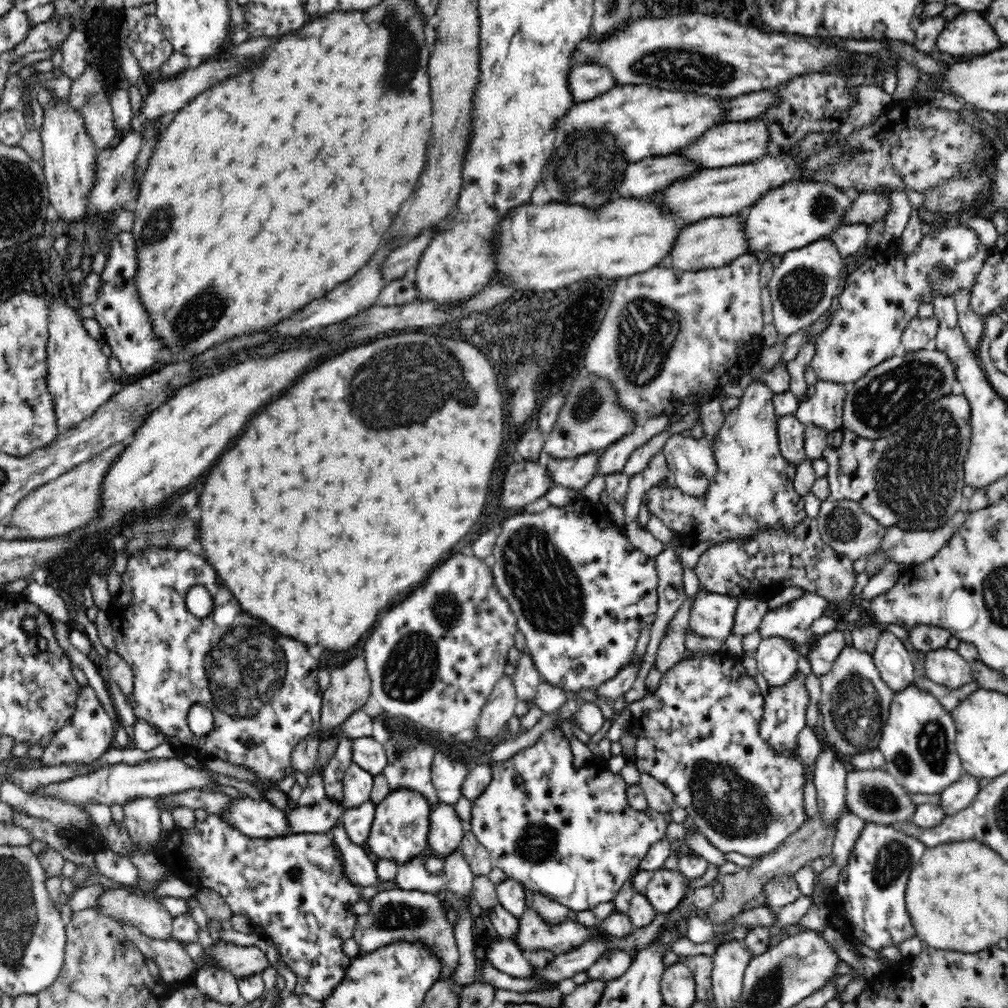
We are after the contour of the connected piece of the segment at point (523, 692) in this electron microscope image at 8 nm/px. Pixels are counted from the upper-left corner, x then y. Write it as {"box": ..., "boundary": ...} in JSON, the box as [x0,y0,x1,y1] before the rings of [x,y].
{"box":[513,651,542,700],"boundary":[[[520,651],[519,659],[513,673],[513,683],[516,689],[518,700],[532,700],[535,698],[537,688],[542,683],[542,678],[535,667],[531,654]]]}

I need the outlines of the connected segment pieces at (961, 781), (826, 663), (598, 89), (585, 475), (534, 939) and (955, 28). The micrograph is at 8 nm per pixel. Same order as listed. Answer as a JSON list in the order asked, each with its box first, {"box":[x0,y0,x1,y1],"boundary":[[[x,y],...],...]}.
[{"box":[941,772,981,814],"boundary":[[[964,772],[956,782],[941,792],[941,807],[946,814],[960,812],[972,804],[973,798],[981,789],[979,779]]]},{"box":[806,627,847,677],"boundary":[[[842,627],[820,637],[815,648],[806,651],[813,674],[817,677],[826,674],[844,646],[847,645]]]},{"box":[568,65,617,103],"boundary":[[[573,65],[568,73],[570,95],[575,103],[592,100],[617,86],[610,69],[604,65]]]},{"box":[541,453,598,492],"boundary":[[[590,453],[576,458],[554,458],[543,455],[541,462],[548,469],[552,484],[581,492],[594,476],[598,453]]]},{"box":[515,907,609,955],"boundary":[[[532,907],[526,908],[519,918],[519,927],[515,942],[523,950],[542,948],[559,955],[587,940],[598,937],[602,941],[609,941],[607,932],[601,930],[601,923],[584,926],[578,921],[562,920],[560,924],[548,924]]]},{"box":[938,11,1001,57],"boundary":[[[966,11],[948,21],[938,36],[940,53],[953,57],[980,57],[1001,48],[996,31],[983,17],[984,13]]]}]

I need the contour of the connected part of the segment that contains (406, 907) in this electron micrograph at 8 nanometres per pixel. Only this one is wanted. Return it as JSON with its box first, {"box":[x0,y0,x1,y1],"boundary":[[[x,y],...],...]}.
{"box":[353,889,459,982],"boundary":[[[394,889],[380,890],[371,900],[371,910],[366,915],[357,916],[357,925],[353,934],[360,945],[358,956],[374,952],[377,948],[392,943],[420,943],[428,945],[436,959],[440,961],[440,982],[450,982],[459,960],[459,950],[455,939],[455,927],[452,919],[452,900],[440,893],[421,890]]]}

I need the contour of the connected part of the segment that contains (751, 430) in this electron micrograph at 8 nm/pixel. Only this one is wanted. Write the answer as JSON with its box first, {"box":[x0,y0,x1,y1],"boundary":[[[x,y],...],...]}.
{"box":[648,342,807,547],"boundary":[[[776,342],[763,349],[759,358],[761,375],[752,378],[752,382],[748,384],[739,398],[740,403],[737,408],[725,416],[722,426],[718,428],[711,443],[716,472],[708,484],[706,493],[700,497],[692,497],[692,494],[685,495],[677,487],[668,492],[660,492],[652,488],[648,493],[652,498],[648,509],[662,521],[664,527],[670,530],[674,538],[681,535],[690,536],[694,543],[705,542],[711,547],[730,540],[754,540],[760,537],[760,532],[770,532],[770,530],[779,530],[781,534],[790,536],[807,517],[805,498],[796,492],[793,485],[797,465],[786,460],[781,453],[776,432],[778,414],[771,400],[773,392],[765,383],[766,370],[770,371],[776,363],[780,362],[785,350],[785,342]]]}

